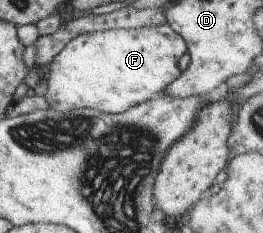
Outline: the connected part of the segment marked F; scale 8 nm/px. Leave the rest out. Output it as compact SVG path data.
M167 23L143 29L79 33L48 63L45 103L49 109L61 113L77 109L123 113L161 94L169 83L177 80L182 73L178 60L185 51L185 41Z

